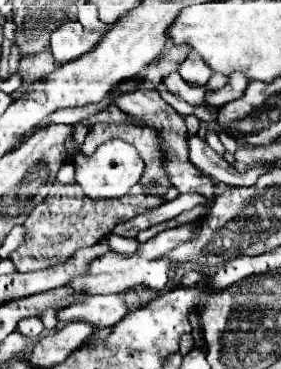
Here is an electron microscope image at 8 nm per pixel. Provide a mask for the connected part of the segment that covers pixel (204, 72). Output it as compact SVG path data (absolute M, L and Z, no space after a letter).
M190 52L179 66L179 74L191 86L204 86L212 71L199 55Z

